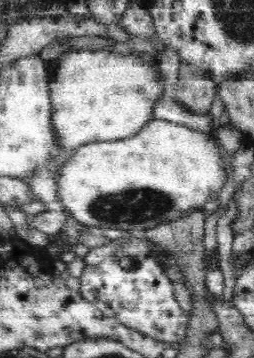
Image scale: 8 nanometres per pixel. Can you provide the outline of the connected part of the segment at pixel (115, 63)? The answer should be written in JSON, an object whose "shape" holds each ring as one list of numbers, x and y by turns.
{"shape":[[50,42,39,53,37,60,42,61,48,75,48,98,52,132,56,144,62,146,62,159,66,160,77,147,87,143,105,143,123,140,139,132,151,118,154,102,163,94,163,83,159,79,157,61,153,64,133,53,121,54,108,50,72,50,65,48,63,42]]}

